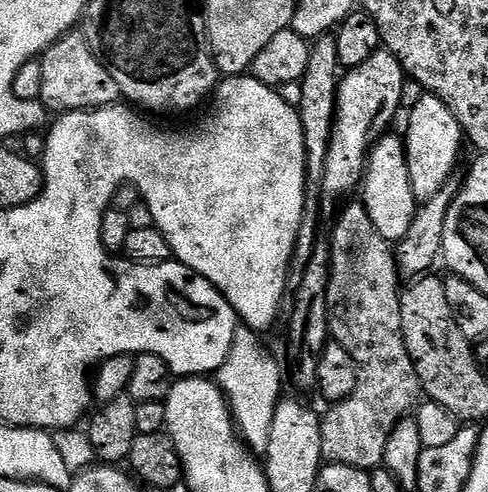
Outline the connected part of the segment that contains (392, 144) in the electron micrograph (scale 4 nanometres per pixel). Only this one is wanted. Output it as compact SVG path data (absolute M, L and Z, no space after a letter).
M393 132L386 133L385 137L379 139L377 145L369 151L364 190L363 205L365 211L371 216L371 224L379 228L379 236L383 236L391 244L401 242L403 236L407 236L407 232L411 229L411 222L415 220L419 203L411 188L405 143L398 135L396 138Z

